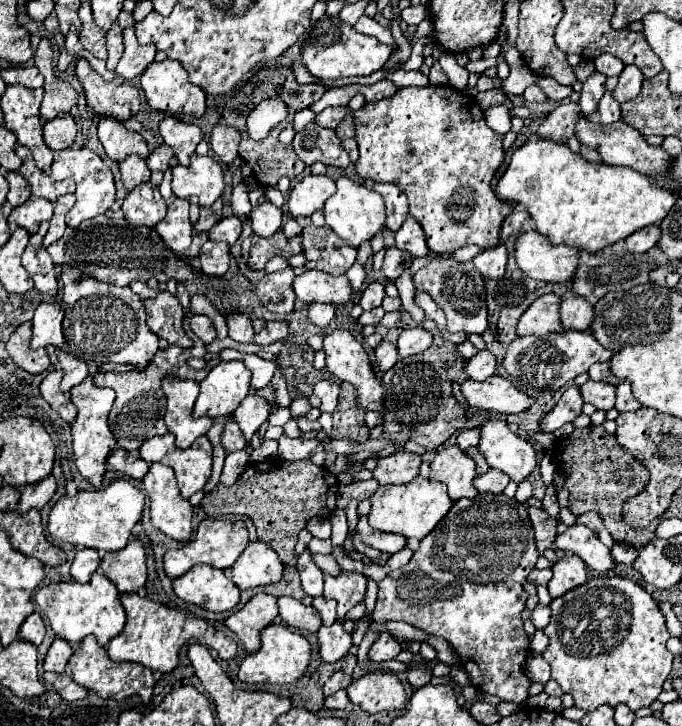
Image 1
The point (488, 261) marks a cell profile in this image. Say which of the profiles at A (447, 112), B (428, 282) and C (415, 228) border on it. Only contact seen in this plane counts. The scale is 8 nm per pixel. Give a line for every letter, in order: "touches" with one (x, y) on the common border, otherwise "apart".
A: touches (491, 247)
B: touches (477, 270)
C: apart

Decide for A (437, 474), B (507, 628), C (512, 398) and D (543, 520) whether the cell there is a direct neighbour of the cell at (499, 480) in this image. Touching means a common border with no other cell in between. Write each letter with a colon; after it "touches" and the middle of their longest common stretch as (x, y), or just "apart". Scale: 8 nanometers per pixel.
A: touches (474, 484)
B: touches (491, 491)
C: apart
D: apart

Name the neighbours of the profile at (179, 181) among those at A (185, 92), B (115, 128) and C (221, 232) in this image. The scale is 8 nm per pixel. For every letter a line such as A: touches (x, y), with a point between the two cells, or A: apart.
A: apart
B: apart
C: apart

